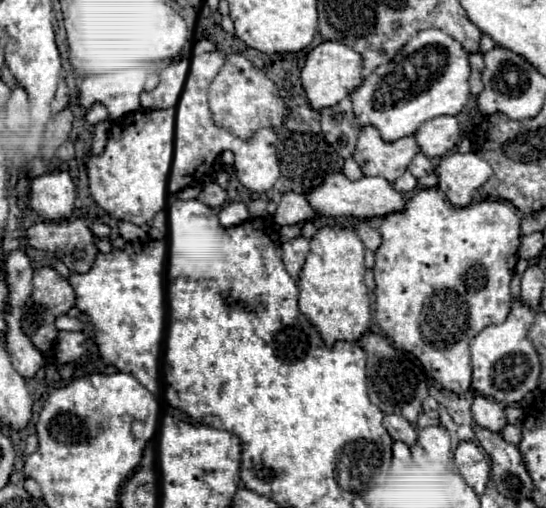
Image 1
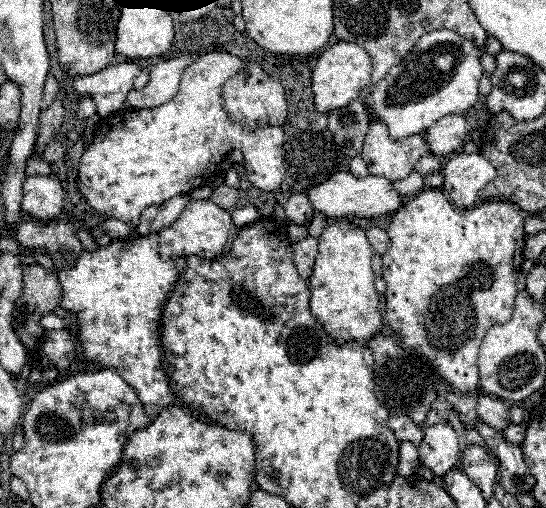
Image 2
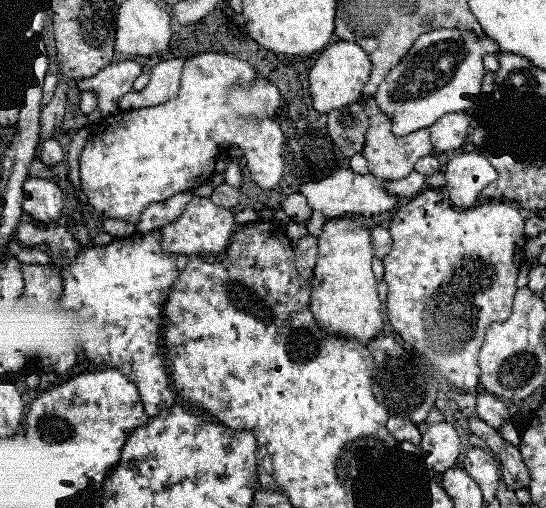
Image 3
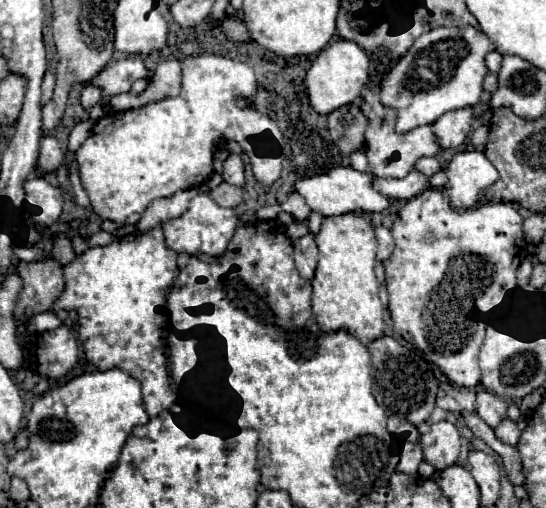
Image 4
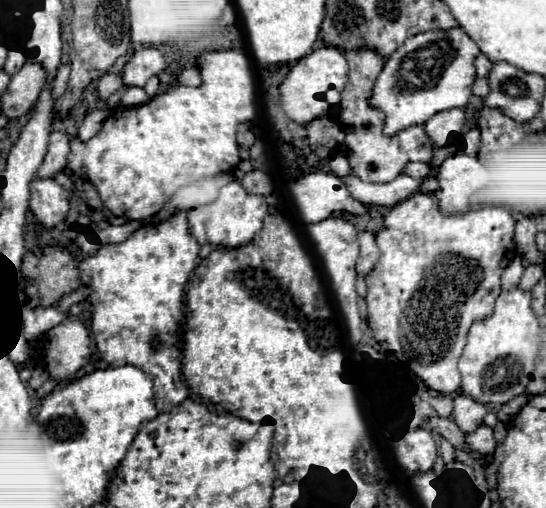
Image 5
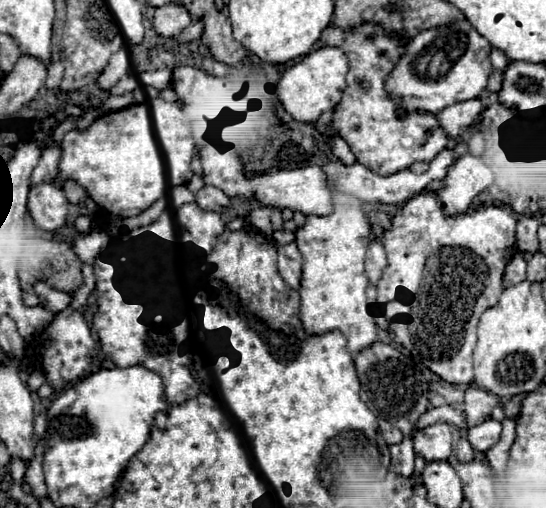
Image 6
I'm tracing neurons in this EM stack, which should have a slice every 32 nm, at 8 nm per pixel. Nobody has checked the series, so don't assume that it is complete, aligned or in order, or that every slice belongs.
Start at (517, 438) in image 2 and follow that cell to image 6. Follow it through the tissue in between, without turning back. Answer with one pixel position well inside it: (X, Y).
(483, 438)

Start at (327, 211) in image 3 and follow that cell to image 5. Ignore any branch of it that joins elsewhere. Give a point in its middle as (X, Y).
(312, 198)

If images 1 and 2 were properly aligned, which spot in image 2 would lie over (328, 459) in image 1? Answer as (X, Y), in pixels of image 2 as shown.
(335, 460)

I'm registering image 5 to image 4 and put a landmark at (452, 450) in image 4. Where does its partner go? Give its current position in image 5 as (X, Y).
(427, 459)

